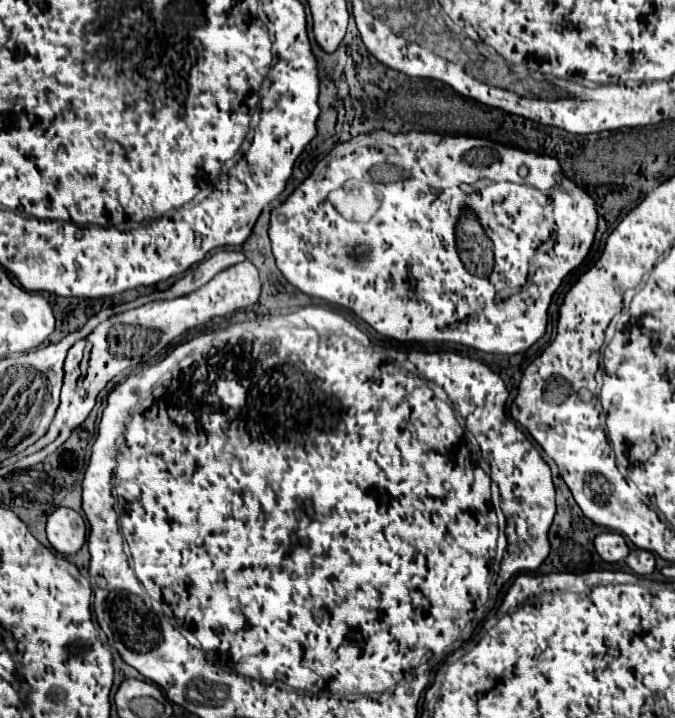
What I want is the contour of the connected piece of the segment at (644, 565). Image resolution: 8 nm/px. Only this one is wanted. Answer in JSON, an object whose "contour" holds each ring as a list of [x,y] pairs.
{"contour":[[[632,550],[626,558],[626,564],[636,576],[648,576],[654,570],[654,554],[646,550]]]}

